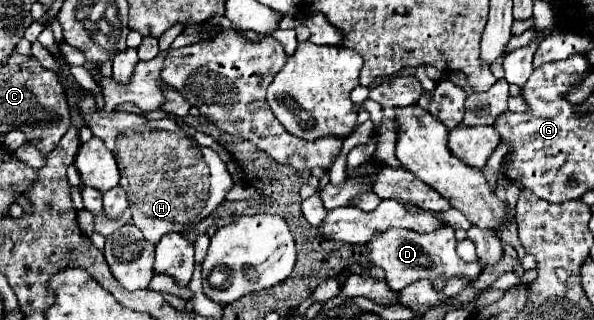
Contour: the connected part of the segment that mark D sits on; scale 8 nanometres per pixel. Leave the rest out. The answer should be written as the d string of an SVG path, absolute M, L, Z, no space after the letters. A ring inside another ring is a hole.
M443 225L441 229L435 229L433 233L411 233L411 229L389 229L385 233L377 233L373 241L369 241L367 247L367 265L361 273L361 277L367 279L369 271L373 267L381 267L385 271L385 279L393 291L401 291L409 283L415 283L417 279L433 279L437 275L453 277L463 275L467 279L475 279L481 269L477 263L465 263L455 253L455 235L453 227Z

